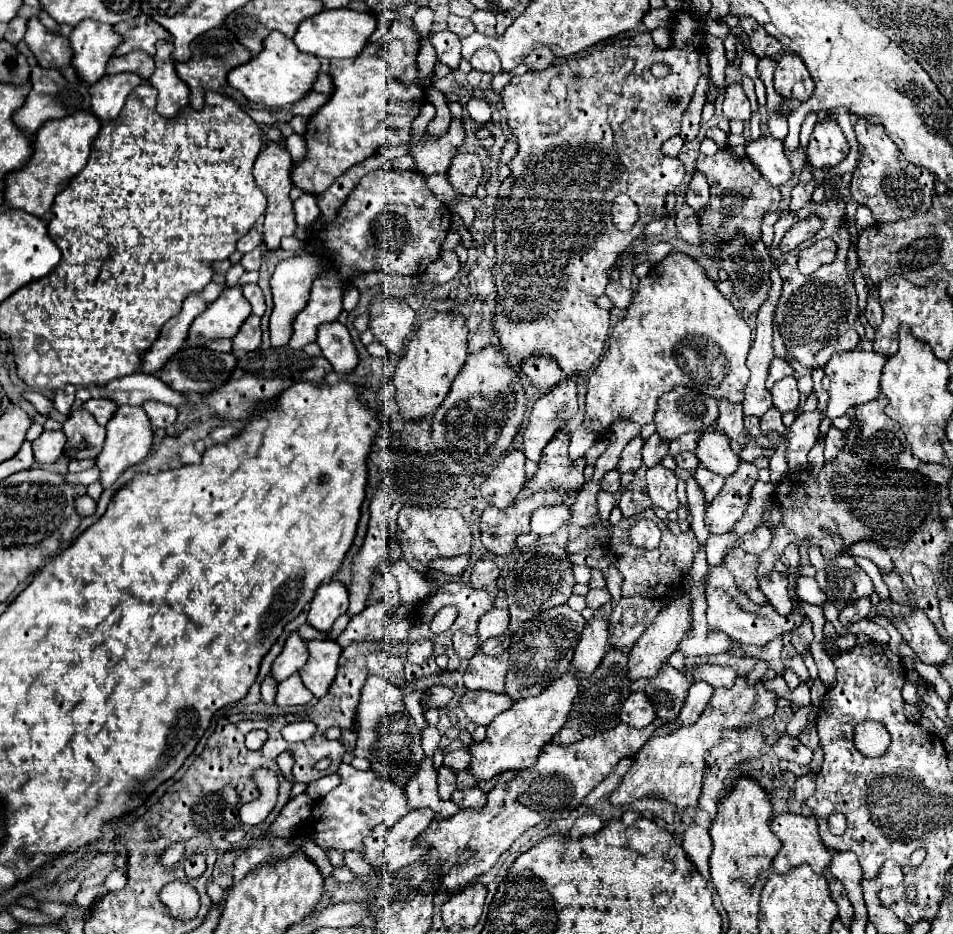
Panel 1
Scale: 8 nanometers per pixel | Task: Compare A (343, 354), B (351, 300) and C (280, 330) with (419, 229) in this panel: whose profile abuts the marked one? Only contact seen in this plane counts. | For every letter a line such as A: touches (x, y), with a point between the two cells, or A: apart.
A: touches (320, 326)
B: touches (343, 295)
C: touches (309, 295)

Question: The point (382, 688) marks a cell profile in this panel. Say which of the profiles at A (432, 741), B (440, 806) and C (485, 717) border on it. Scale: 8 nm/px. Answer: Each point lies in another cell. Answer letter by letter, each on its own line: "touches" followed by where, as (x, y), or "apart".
A: touches (421, 743)
B: touches (415, 770)
C: apart

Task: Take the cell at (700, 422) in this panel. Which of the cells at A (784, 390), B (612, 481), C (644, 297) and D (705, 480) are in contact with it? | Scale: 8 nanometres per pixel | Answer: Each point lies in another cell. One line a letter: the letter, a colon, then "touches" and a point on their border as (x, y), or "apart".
A: apart
B: apart
C: touches (685, 386)
D: apart

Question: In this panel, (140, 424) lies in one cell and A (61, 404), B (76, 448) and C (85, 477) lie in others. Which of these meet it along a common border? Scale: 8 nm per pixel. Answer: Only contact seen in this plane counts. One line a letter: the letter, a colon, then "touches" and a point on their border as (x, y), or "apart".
A: apart
B: touches (104, 443)
C: touches (99, 471)

